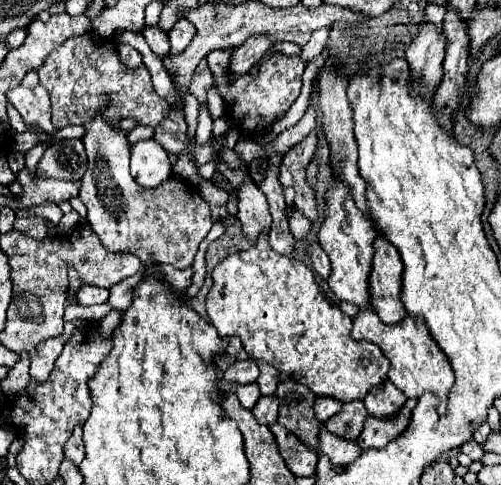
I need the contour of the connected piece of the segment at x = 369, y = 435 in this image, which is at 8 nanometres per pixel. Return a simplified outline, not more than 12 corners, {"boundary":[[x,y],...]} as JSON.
{"boundary":[[407,399],[395,421],[369,415],[357,437],[361,449],[381,447],[403,433],[417,399]]}

